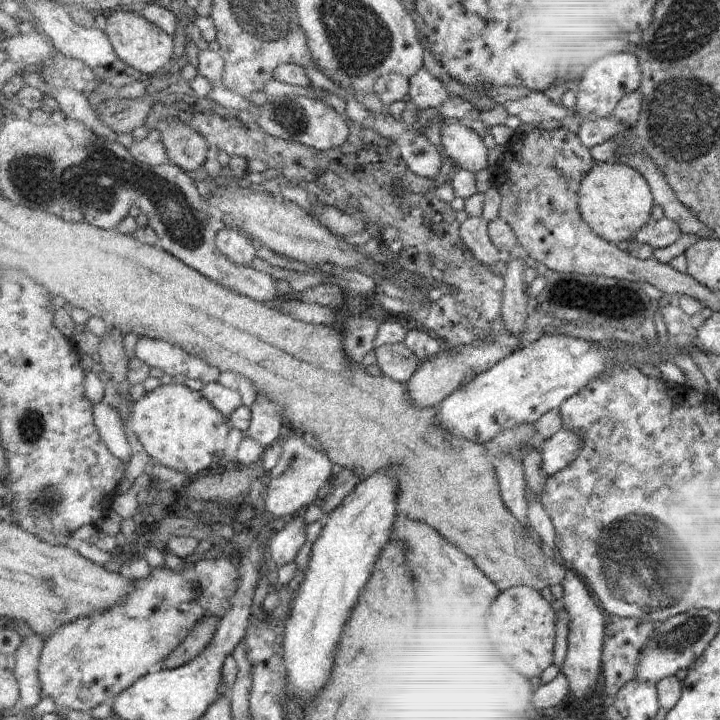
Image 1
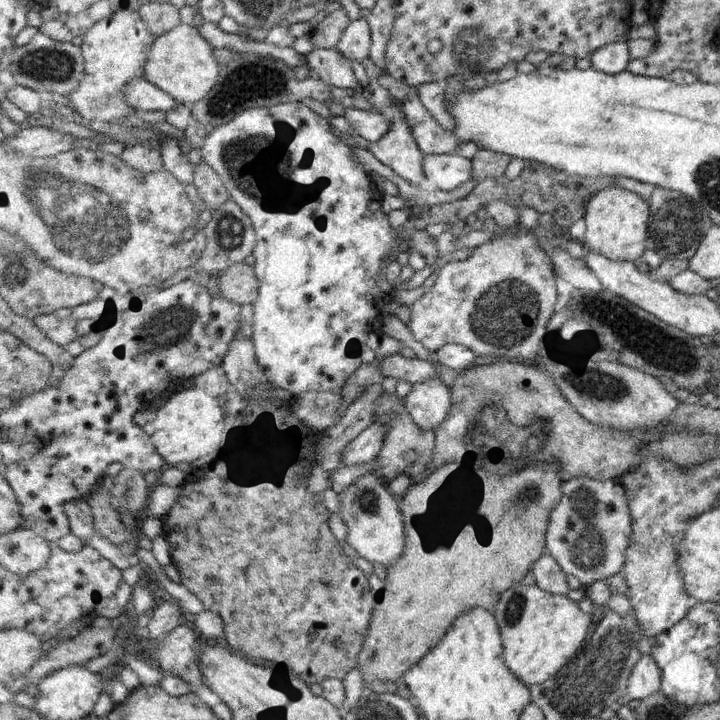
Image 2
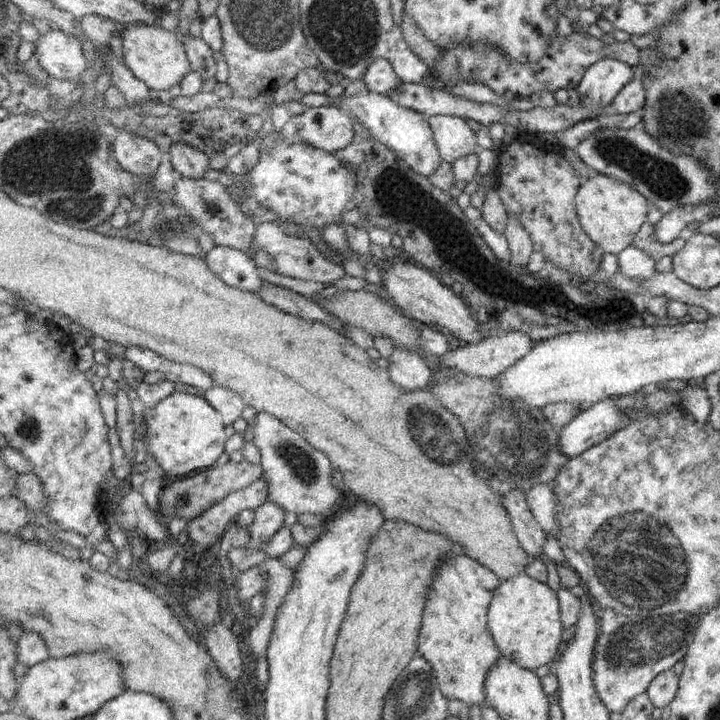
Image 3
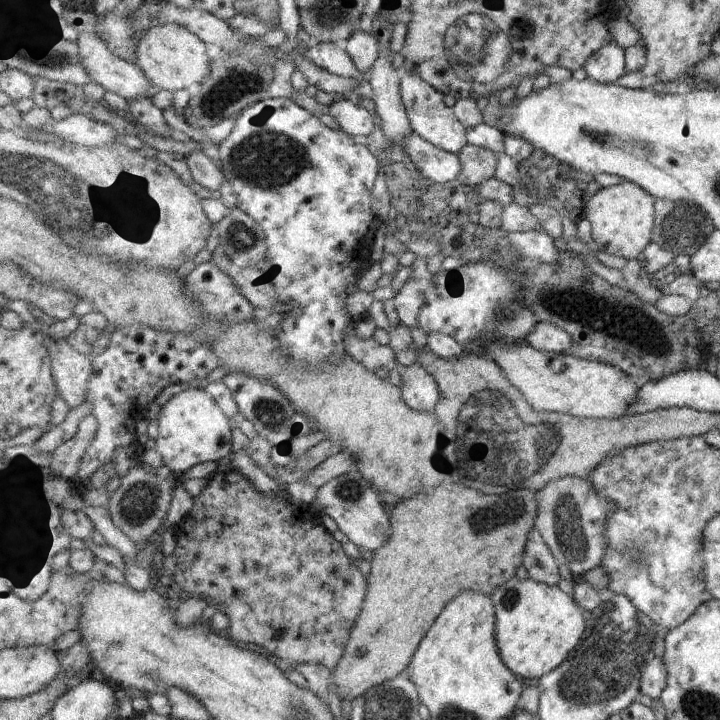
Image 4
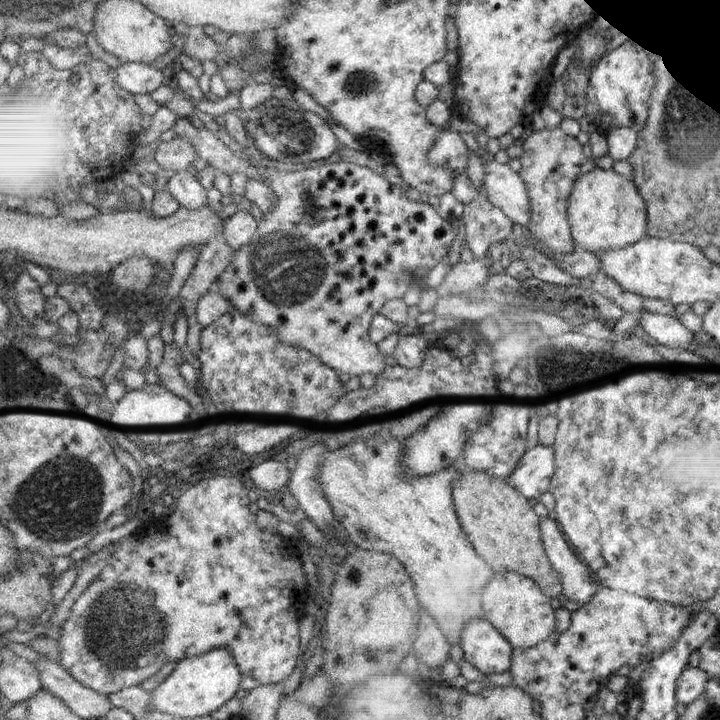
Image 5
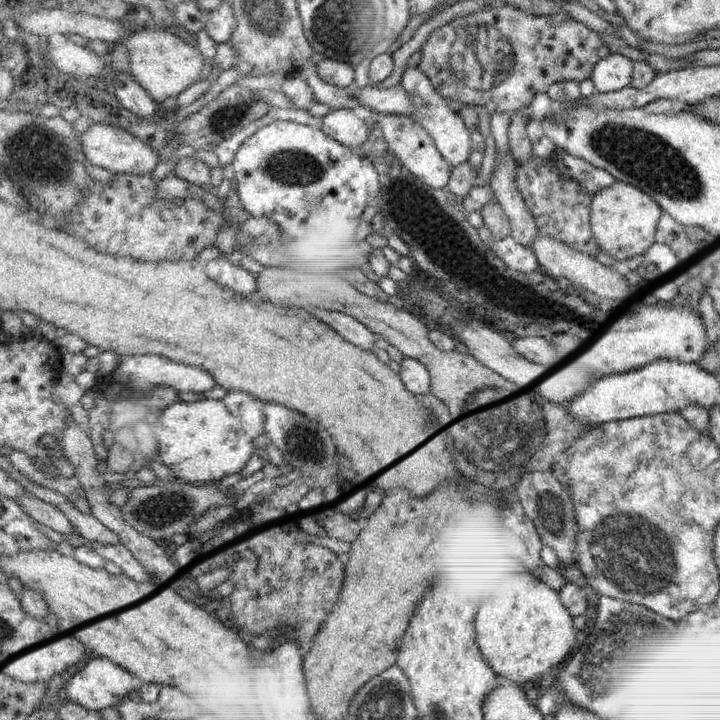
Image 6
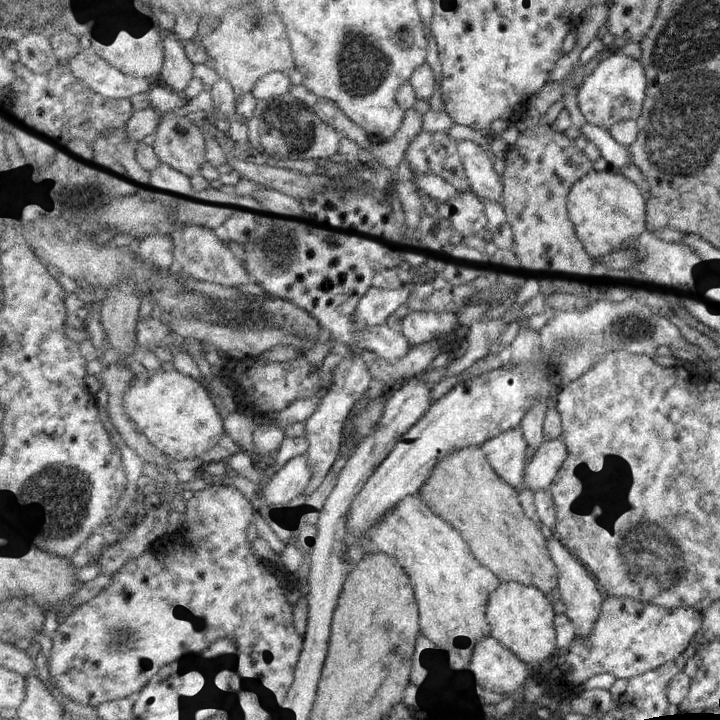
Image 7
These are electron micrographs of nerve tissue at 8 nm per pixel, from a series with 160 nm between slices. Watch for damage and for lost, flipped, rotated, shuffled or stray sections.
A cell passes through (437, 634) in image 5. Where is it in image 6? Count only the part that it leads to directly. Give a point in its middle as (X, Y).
(385, 717)

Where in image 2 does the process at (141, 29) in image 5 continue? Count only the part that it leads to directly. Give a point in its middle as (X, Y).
(182, 64)

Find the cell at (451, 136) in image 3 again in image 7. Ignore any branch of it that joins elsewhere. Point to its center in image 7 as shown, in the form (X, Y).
(483, 179)

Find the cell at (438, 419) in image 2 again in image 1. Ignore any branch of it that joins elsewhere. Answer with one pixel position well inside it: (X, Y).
(397, 362)

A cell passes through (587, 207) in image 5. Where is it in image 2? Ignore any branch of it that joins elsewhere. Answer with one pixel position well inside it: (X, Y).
(619, 224)

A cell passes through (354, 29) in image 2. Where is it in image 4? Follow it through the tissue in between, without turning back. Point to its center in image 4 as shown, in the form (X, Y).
(364, 48)

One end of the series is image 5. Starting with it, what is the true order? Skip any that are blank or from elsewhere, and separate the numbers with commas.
5, 7, 1, 3, 6, 4, 2

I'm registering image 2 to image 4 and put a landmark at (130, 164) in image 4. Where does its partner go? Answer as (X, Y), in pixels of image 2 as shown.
(129, 172)

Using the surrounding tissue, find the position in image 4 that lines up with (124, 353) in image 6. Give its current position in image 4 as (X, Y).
(128, 338)

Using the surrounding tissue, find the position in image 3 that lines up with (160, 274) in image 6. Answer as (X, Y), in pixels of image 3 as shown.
(158, 269)

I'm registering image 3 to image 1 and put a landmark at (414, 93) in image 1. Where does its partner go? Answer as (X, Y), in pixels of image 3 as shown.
(414, 89)

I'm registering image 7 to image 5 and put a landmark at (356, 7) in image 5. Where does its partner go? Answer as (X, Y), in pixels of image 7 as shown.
(354, 2)

